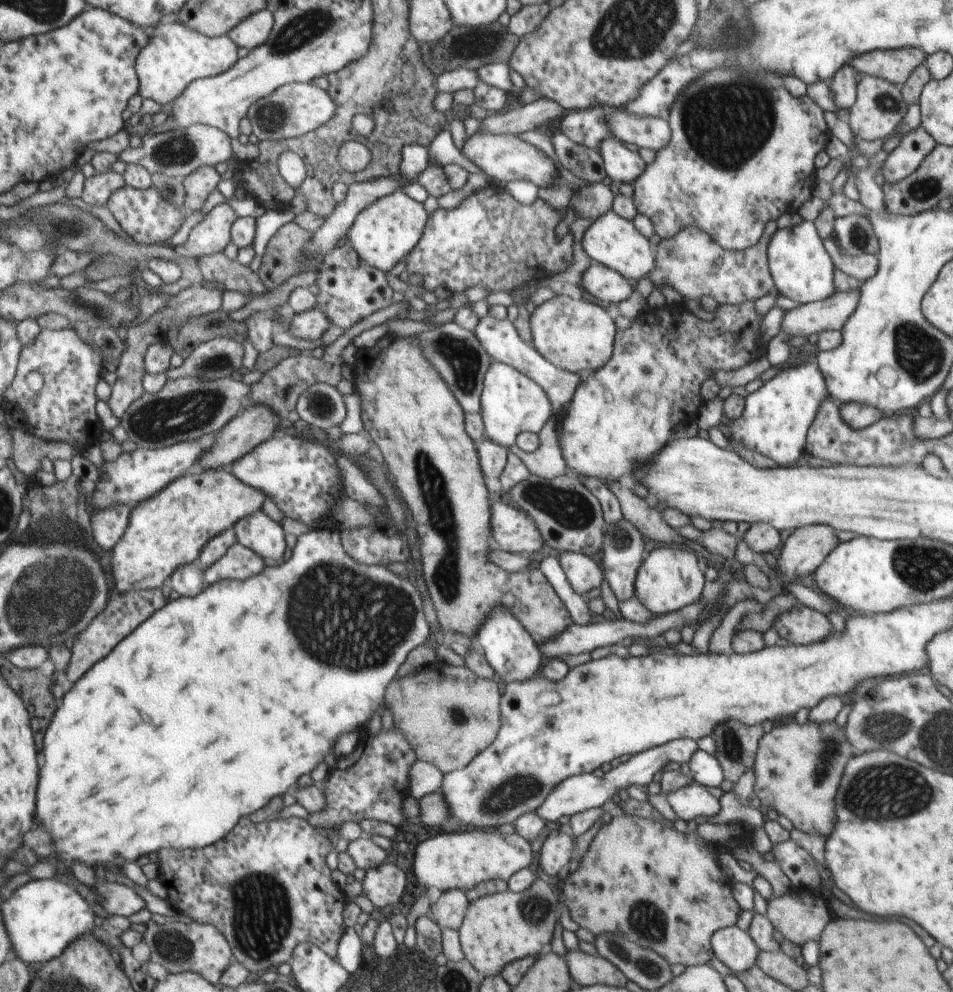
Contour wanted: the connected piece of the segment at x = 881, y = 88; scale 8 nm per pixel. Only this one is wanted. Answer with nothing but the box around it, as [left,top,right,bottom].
[846,75,909,142]

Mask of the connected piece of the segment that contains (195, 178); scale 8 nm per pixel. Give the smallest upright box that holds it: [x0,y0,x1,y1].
[182,166,221,214]

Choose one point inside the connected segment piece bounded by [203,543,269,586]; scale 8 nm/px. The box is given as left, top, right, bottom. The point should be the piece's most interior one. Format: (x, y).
(239, 563)

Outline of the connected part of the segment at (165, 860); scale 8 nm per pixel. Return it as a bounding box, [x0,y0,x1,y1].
[157,816,348,974]

